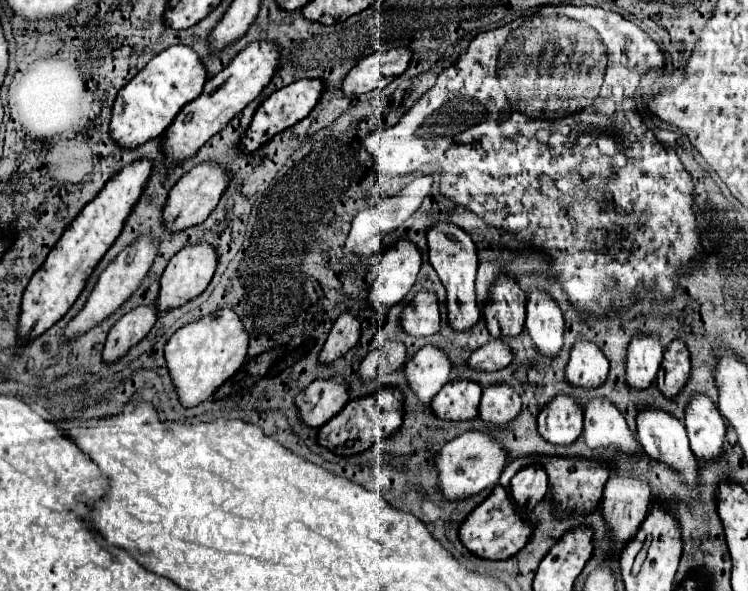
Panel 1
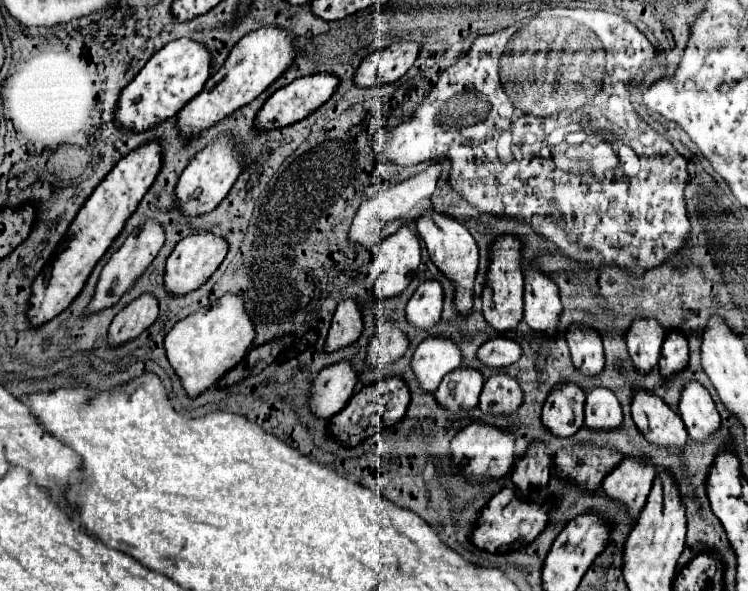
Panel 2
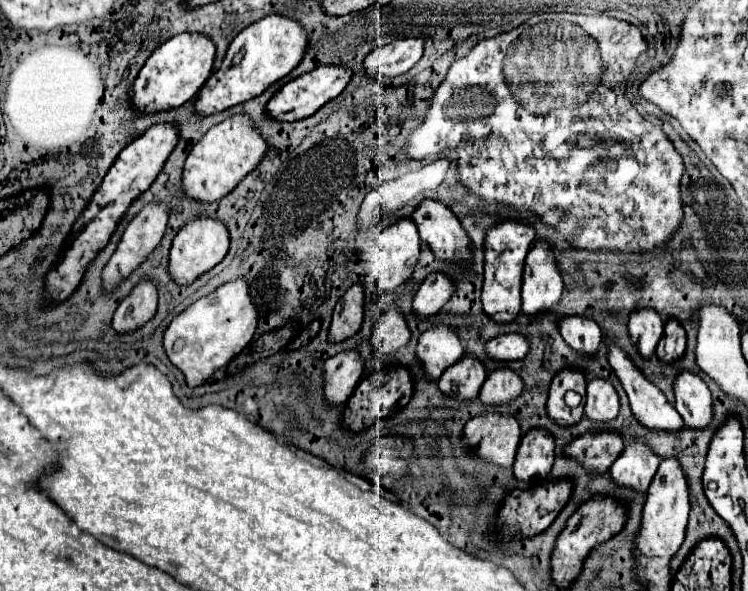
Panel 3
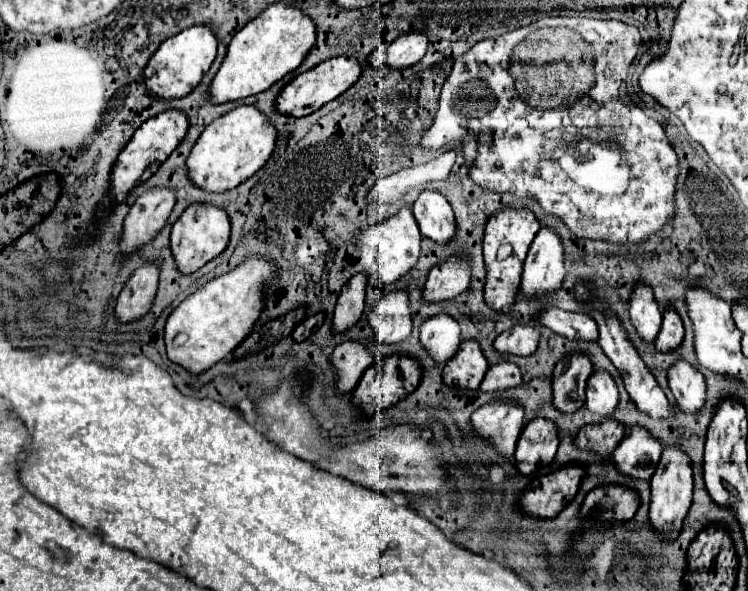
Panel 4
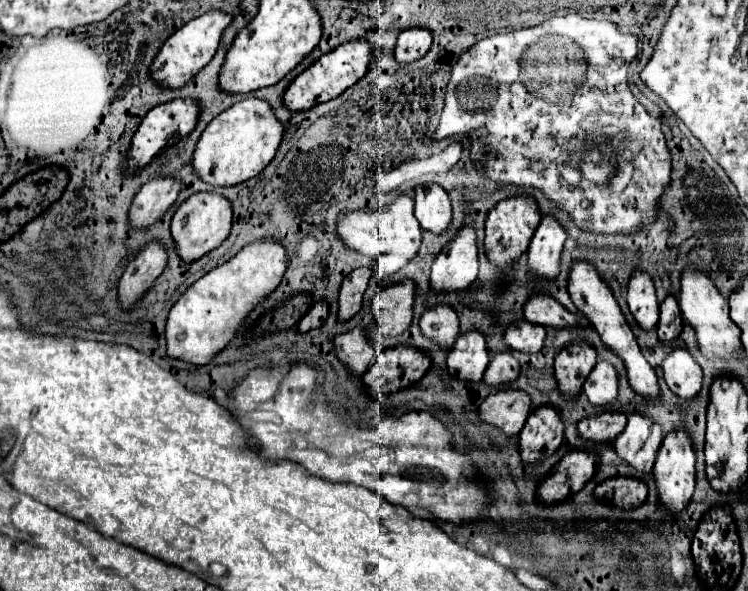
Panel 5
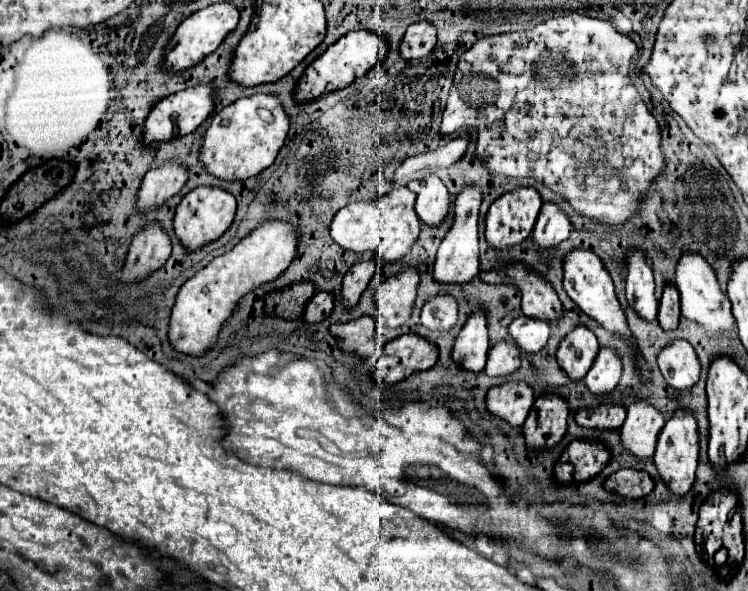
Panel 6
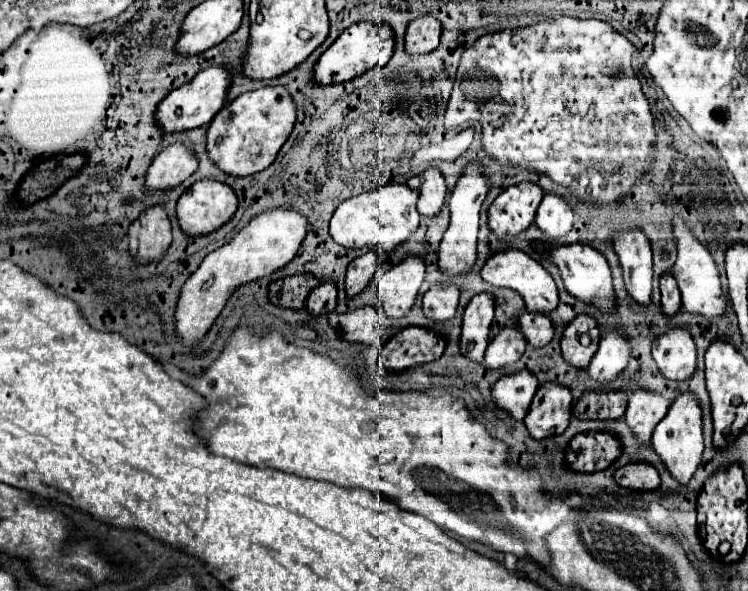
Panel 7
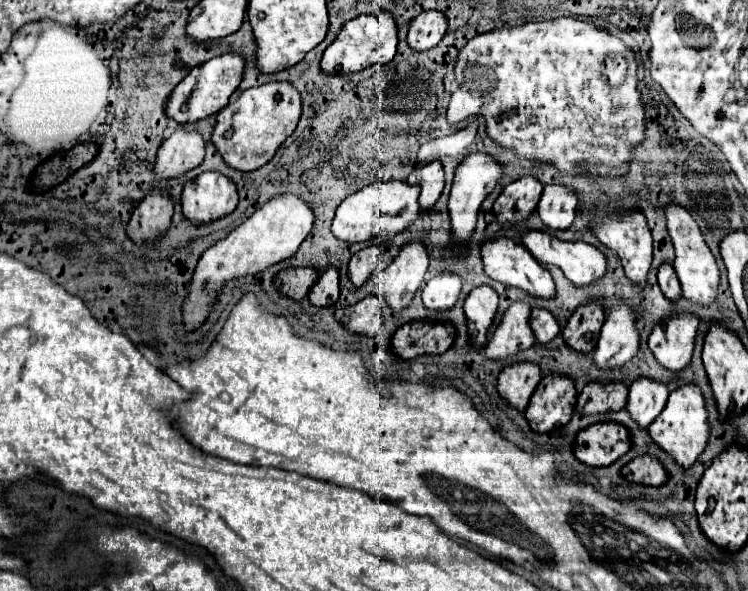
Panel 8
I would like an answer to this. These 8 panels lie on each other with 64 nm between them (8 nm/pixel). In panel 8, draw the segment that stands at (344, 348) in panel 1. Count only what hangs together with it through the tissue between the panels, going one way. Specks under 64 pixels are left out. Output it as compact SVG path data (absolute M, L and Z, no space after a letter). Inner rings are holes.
M370 244L370 246L352 254L348 274L350 274L350 280L354 286L362 286L366 282L366 278L374 272L374 268L378 264L378 258L380 258L378 244Z

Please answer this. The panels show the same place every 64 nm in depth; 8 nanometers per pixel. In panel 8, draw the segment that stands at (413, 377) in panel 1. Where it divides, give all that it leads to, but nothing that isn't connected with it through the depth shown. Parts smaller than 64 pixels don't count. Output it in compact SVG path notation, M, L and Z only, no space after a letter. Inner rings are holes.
M442 272L424 284L422 302L430 310L448 310L456 304L460 288L462 288L462 280L458 274Z

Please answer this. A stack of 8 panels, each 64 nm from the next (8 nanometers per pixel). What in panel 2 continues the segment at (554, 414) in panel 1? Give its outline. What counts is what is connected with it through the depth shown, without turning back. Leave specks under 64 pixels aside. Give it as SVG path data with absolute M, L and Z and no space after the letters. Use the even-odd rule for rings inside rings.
M556 384L542 410L544 426L558 436L572 436L584 424L584 400L586 392L578 384Z

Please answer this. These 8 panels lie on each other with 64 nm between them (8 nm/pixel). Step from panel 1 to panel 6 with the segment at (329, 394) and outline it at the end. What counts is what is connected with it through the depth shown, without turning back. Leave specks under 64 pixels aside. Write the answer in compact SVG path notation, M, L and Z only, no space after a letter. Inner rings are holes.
M370 314L358 316L348 322L334 322L334 324L330 324L330 332L338 340L340 350L356 352L362 358L368 358L378 350L376 318Z

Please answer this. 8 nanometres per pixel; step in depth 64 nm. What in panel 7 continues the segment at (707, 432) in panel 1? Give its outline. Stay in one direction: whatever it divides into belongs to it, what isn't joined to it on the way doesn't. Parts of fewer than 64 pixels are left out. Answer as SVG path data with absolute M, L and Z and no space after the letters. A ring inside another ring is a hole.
M670 328L652 344L660 372L670 380L686 380L696 370L696 346L688 328Z

